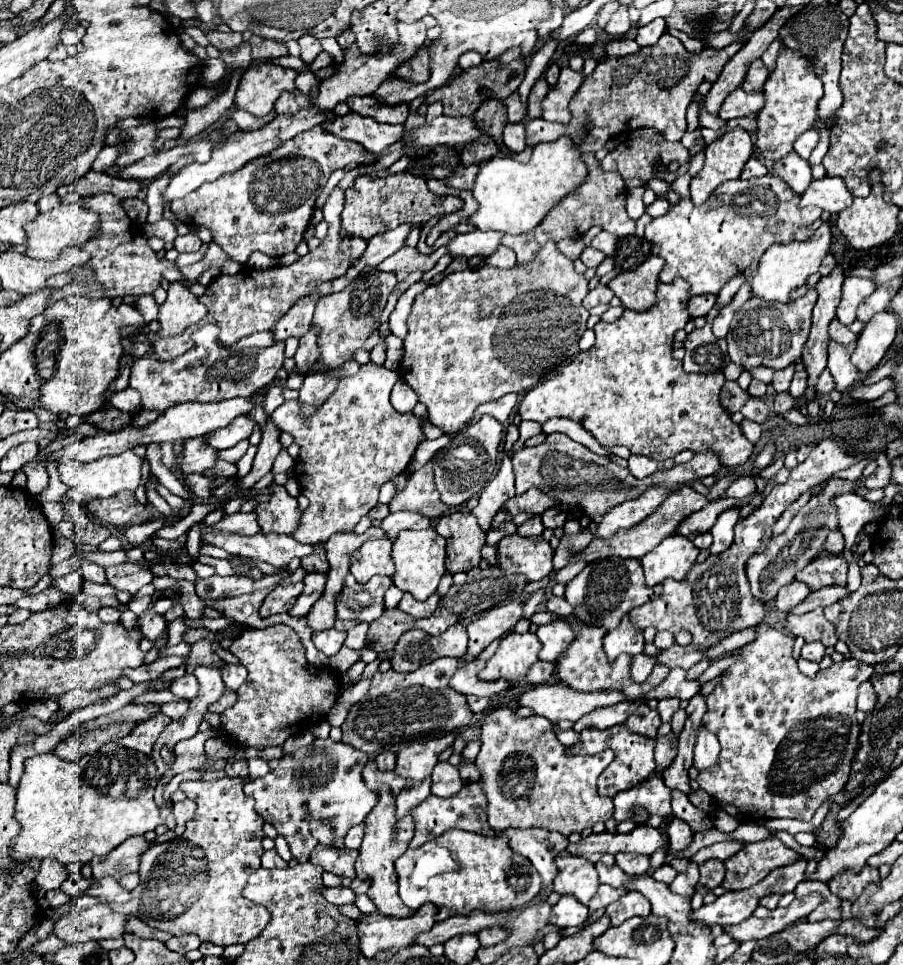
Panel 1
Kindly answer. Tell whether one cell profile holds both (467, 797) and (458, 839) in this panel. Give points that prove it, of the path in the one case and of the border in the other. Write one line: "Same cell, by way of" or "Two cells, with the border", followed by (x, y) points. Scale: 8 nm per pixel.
Two cells, with the border (409, 847), (413, 849), (419, 848), (422, 844), (439, 838), (444, 832), (451, 829), (460, 829), (486, 836), (494, 834)

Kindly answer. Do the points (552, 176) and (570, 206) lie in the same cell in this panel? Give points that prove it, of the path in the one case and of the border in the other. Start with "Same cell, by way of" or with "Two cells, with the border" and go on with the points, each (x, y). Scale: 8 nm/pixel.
Two cells, with the border (545, 218), (548, 212), (551, 212), (552, 208), (560, 200), (564, 199), (564, 196), (573, 192), (573, 189), (578, 188), (582, 184), (585, 177)

